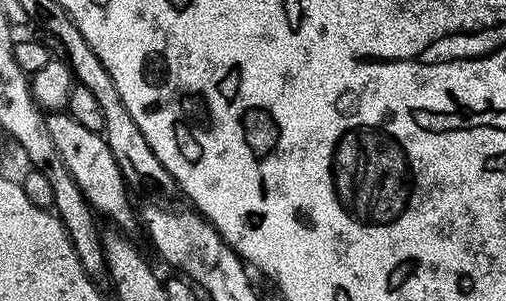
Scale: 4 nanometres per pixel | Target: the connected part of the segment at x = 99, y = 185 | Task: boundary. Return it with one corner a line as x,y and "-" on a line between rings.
69,113
47,114
46,124
64,165
68,165
68,173
76,177
76,185
80,185
80,193
84,193
90,206
103,220
111,219
115,228
130,229
126,227
136,223
136,207
134,211
130,204
132,191
120,173
120,165
116,165
116,157
112,157
112,149
108,149
106,140
99,132
84,129
84,125
80,125
80,121
76,121

